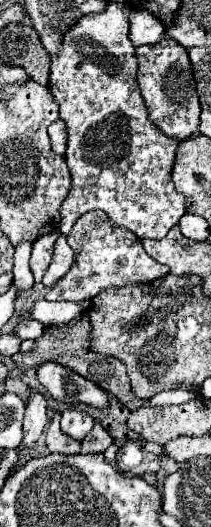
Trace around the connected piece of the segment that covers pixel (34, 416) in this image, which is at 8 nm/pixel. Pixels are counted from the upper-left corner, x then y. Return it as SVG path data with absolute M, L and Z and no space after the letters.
M32 390L30 400L26 402L26 412L24 412L24 444L26 444L26 448L36 444L36 440L44 432L46 424L48 424L46 398L40 392Z

